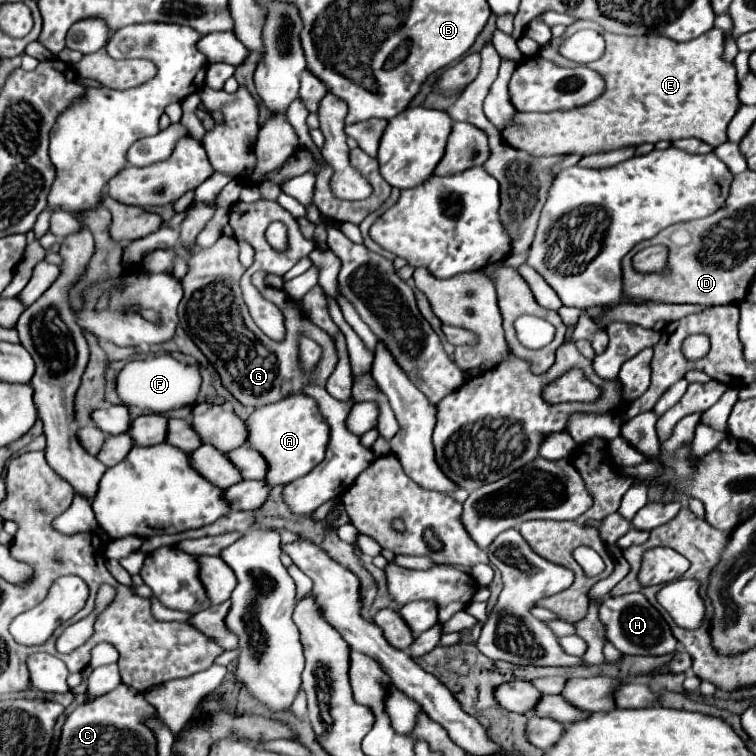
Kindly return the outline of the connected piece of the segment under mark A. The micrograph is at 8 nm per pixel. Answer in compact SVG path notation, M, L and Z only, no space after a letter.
M301 390L285 396L279 402L257 408L249 416L247 426L251 432L251 436L247 438L249 446L257 448L269 462L267 482L271 482L273 486L289 484L305 476L325 458L325 448L329 442L329 426L315 398L303 394Z

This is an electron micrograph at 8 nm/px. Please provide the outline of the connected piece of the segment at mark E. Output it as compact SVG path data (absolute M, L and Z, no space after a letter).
M711 28L709 32L705 32L703 36L689 40L689 42L673 42L671 38L659 36L659 34L645 34L645 36L623 36L623 34L613 34L613 32L601 32L605 38L605 52L603 56L589 64L589 68L595 68L605 80L607 80L607 92L595 100L595 104L587 104L583 108L575 108L571 112L551 112L551 113L526 113L517 112L513 122L503 131L503 139L507 144L529 152L531 156L565 156L565 154L579 154L579 156L591 156L591 154L599 154L599 152L609 152L609 150L619 150L625 146L639 146L639 144L655 144L659 140L679 140L679 138L699 138L703 142L707 142L709 146L717 148L719 144L723 144L727 140L727 126L731 122L731 118L737 114L737 110L741 108L741 102L737 98L737 76L735 76L735 66L723 60L723 42L725 42L725 34L719 28Z

